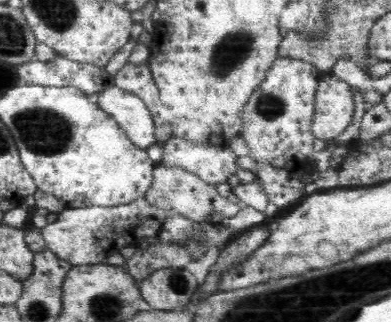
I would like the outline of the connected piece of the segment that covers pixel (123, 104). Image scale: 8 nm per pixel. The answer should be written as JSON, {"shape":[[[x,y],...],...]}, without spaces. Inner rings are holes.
{"shape":[[[114,84],[97,93],[94,98],[103,111],[118,121],[135,146],[147,149],[153,144],[165,143],[158,140],[154,116],[136,94]]]}

